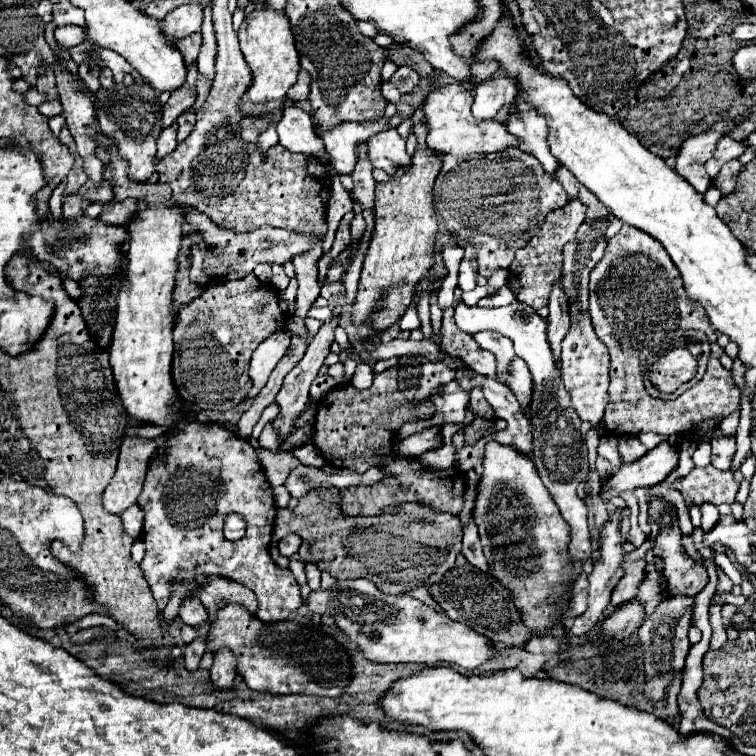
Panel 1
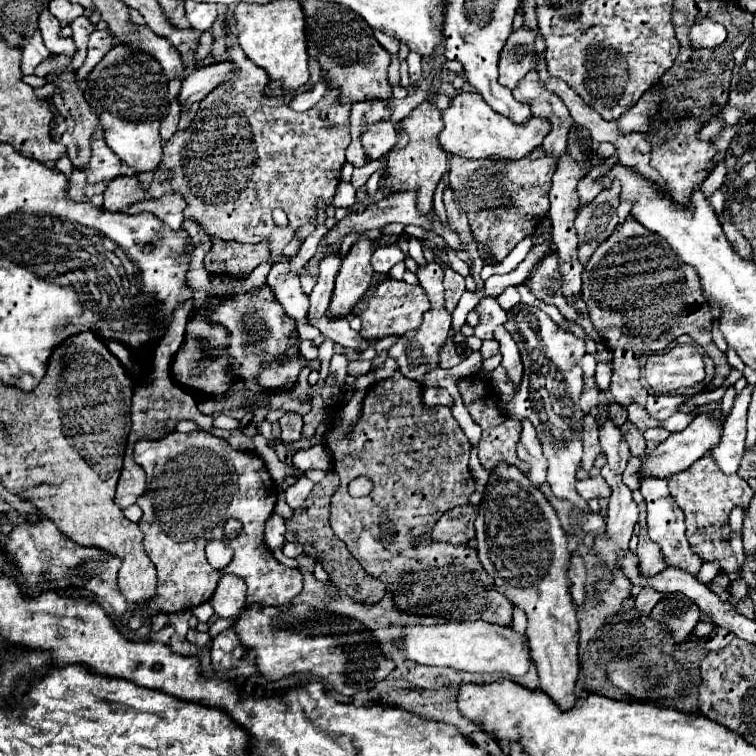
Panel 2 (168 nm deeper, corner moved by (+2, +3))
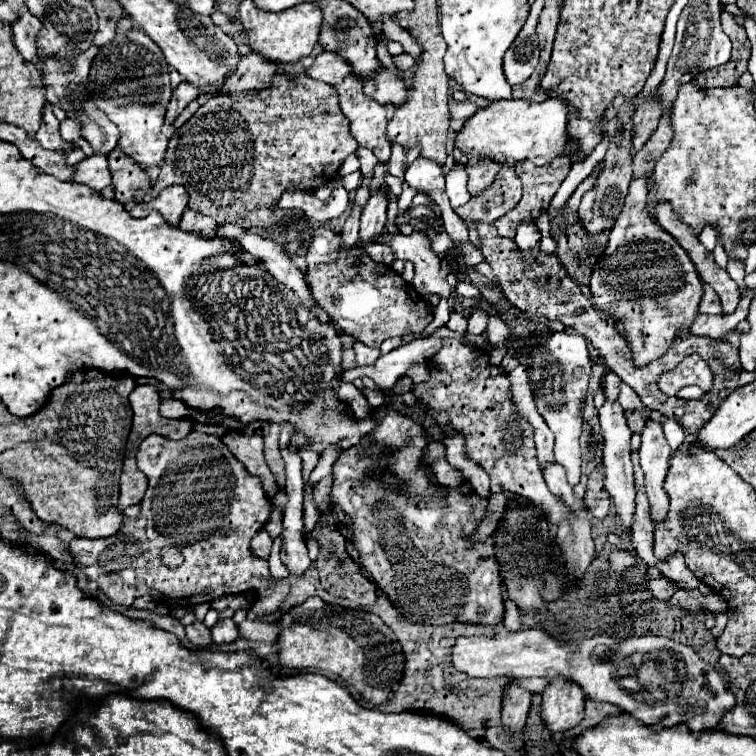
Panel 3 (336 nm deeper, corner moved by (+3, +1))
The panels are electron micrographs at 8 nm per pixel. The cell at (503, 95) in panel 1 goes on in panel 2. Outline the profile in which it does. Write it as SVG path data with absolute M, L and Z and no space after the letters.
M530 27L514 31L500 55L500 85L514 89L516 83L536 65L536 33Z

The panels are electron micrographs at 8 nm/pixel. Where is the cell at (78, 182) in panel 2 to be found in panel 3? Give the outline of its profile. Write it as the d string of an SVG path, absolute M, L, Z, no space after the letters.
M105 155L85 157L75 165L75 183L85 183L93 191L101 191L111 185L111 171L107 167Z

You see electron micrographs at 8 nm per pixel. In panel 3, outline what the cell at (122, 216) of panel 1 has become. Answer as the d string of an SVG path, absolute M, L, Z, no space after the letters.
M115 149L107 159L113 175L115 201L123 205L131 201L143 201L143 197L151 189L151 181L145 171L133 159L127 159L127 155L123 155L119 149Z

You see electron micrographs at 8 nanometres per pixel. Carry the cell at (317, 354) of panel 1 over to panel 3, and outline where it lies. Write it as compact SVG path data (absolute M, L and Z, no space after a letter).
M377 191L375 195L371 195L361 215L361 231L359 231L361 243L375 243L375 239L385 231L387 223L385 211L387 211L387 197L383 191Z

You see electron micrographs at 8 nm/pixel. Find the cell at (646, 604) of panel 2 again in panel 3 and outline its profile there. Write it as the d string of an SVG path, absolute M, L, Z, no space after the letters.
M659 575L659 577L653 577L651 581L649 581L649 589L651 589L651 593L653 593L653 597L657 597L657 599L663 599L663 601L667 601L677 589L673 587L673 583L669 583L669 579L665 579L663 575Z

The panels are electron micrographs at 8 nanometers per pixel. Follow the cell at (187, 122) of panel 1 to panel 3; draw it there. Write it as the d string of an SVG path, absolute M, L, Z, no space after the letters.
M195 99L195 101L191 101L191 103L189 103L189 105L183 109L183 113L181 113L181 115L175 119L175 123L173 123L173 125L175 125L175 127L185 125L185 123L187 123L187 121L193 117L193 113L195 113L197 109L199 109L199 101Z

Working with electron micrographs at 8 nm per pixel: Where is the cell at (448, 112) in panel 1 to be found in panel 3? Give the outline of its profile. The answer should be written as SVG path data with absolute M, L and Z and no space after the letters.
M501 99L493 101L475 115L471 115L455 135L455 147L471 157L489 157L495 163L517 165L521 161L531 161L535 165L545 165L559 155L569 155L577 149L567 137L567 113L575 111L571 103L563 99L547 99L543 103Z

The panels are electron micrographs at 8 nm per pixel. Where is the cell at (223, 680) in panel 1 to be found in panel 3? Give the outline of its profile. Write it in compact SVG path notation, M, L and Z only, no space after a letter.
M225 619L225 621L217 623L215 627L211 627L211 635L213 635L213 643L217 643L217 645L233 643L239 639L239 631L237 631L237 625L233 623L233 619Z

